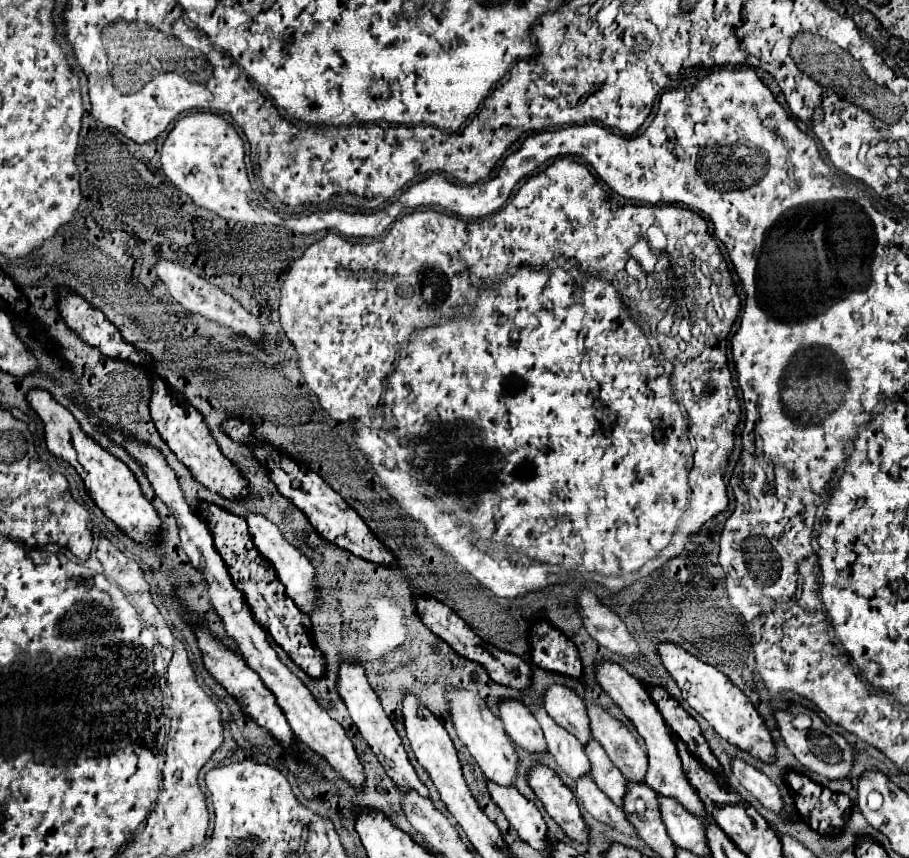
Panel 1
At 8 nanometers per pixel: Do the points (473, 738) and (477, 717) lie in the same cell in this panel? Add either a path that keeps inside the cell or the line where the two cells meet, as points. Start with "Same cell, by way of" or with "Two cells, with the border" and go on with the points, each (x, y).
Same cell, by way of (478, 728)

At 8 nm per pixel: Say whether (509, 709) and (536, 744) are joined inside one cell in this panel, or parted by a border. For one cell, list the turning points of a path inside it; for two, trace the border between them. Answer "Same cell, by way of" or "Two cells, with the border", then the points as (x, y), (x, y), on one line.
Same cell, by way of (516, 731)

